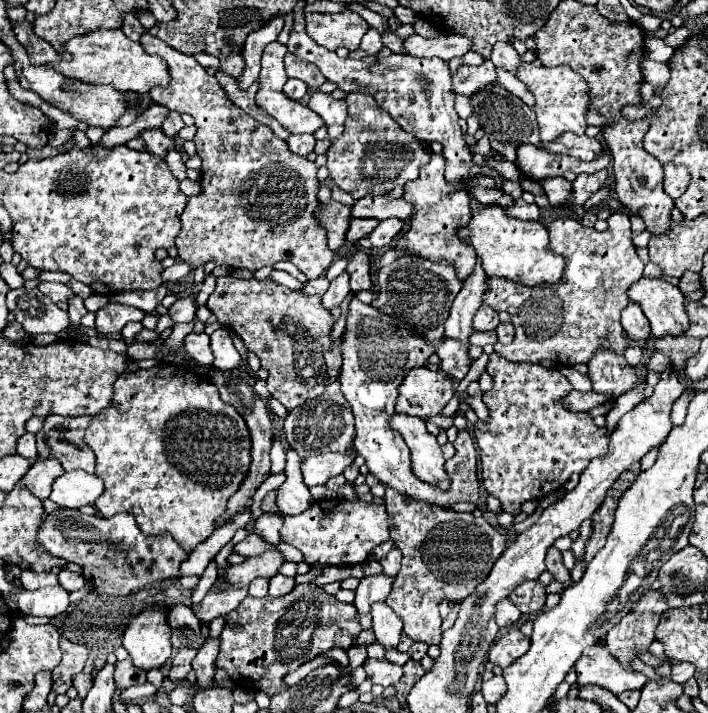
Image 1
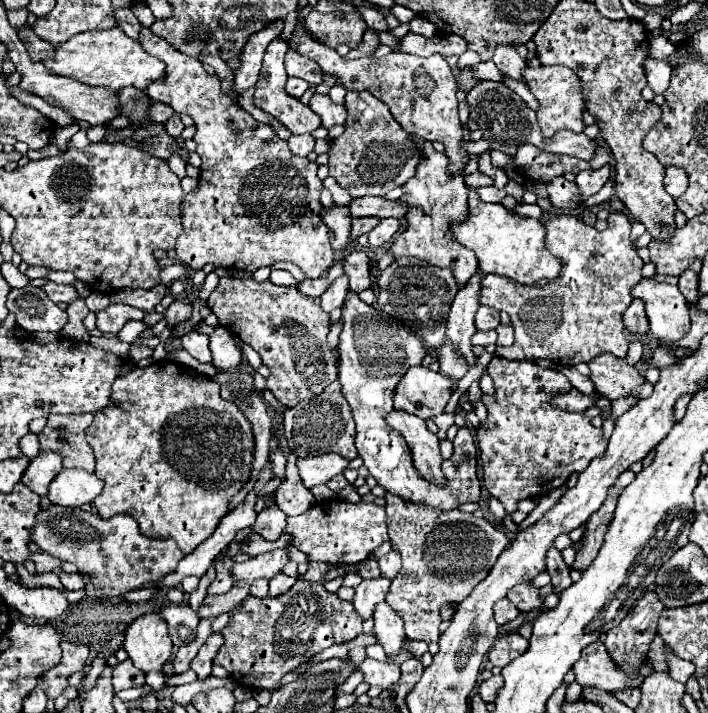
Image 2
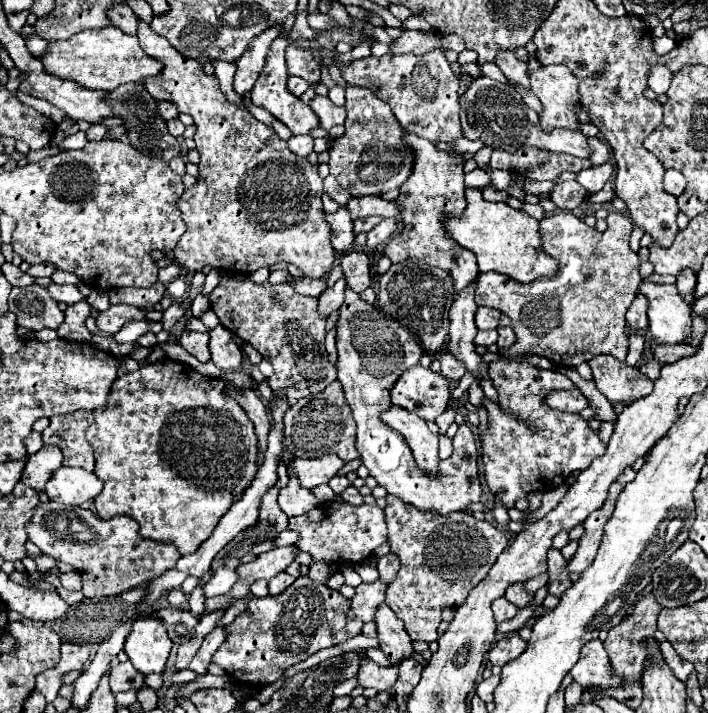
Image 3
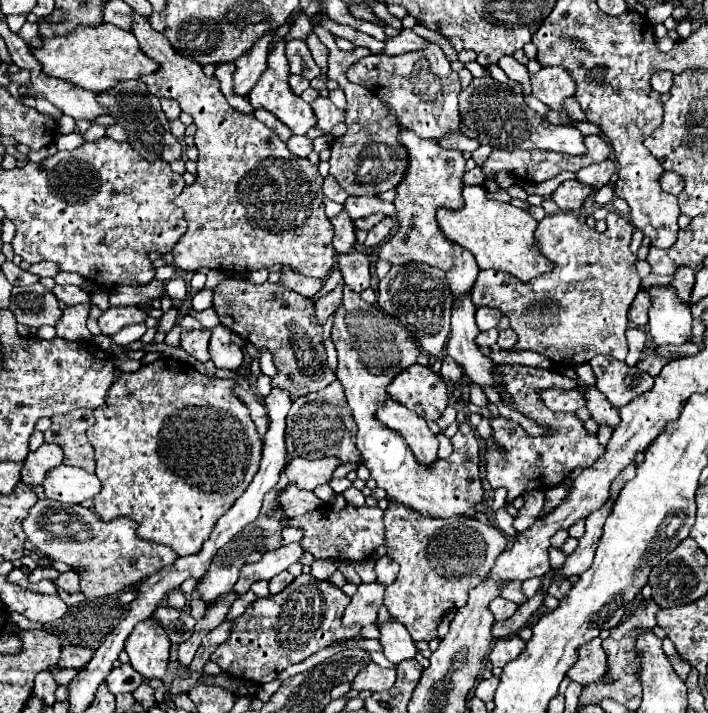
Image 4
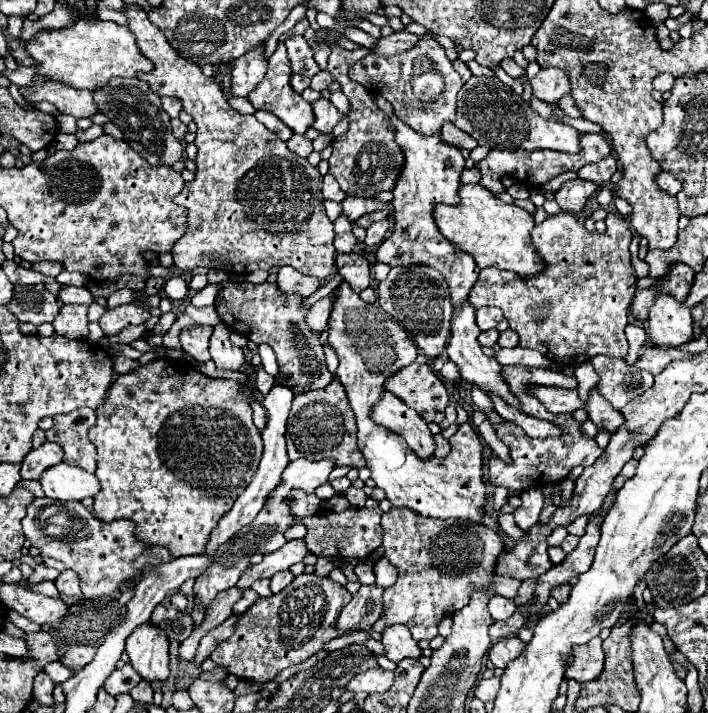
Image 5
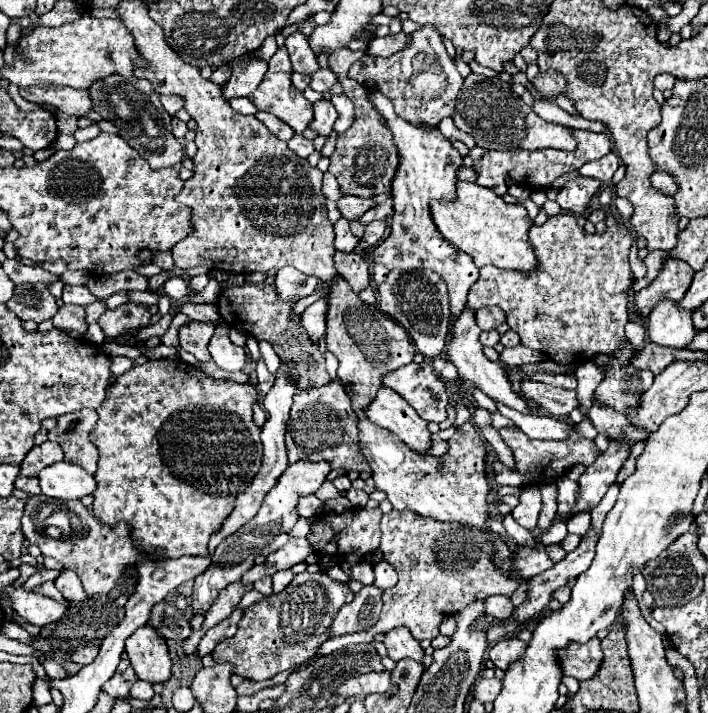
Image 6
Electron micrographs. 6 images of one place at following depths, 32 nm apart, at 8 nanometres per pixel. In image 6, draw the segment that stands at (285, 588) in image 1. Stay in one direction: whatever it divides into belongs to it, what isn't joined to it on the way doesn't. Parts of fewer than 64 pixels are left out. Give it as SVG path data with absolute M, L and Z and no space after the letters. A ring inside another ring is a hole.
M278 570L278 572L272 576L272 580L274 580L274 592L276 592L276 594L282 592L282 590L292 582L292 578L294 578L294 572L292 572L292 570Z

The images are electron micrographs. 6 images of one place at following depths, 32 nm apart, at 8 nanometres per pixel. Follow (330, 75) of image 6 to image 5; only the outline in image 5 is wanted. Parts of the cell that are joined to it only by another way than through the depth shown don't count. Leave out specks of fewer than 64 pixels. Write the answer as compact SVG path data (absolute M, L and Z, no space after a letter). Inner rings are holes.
M328 70L318 72L318 74L312 78L312 84L310 84L310 88L312 88L312 90L318 90L318 92L328 90L328 86L330 86L330 72L328 72Z

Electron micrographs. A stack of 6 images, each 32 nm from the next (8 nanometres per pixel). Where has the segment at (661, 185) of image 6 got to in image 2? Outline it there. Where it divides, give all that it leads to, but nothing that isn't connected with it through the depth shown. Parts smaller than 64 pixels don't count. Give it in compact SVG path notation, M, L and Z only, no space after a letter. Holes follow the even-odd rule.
M666 168L666 176L664 176L664 188L670 196L678 198L686 188L688 188L688 178L686 172L682 168Z

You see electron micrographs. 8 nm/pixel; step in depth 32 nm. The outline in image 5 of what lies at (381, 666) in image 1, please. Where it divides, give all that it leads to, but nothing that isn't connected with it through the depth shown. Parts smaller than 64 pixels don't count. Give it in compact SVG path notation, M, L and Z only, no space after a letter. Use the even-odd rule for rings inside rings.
M368 670L364 674L356 674L346 686L344 692L352 694L372 694L372 692L386 692L392 686L394 672L388 670Z

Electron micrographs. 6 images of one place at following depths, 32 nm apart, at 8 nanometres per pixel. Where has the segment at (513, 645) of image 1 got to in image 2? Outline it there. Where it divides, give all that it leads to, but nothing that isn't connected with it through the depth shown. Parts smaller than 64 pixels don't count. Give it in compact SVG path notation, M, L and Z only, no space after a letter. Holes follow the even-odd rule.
M512 630L504 636L500 636L494 646L488 652L488 658L494 666L504 668L506 664L510 664L514 658L518 658L520 654L524 654L528 648L528 640L524 640L518 630Z

